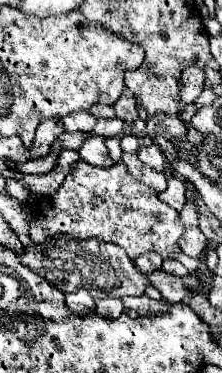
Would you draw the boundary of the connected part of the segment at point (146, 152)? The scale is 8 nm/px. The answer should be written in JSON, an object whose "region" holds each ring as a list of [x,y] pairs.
{"region":[[[151,144],[151,146],[141,146],[141,148],[137,150],[137,156],[139,156],[139,160],[141,160],[143,164],[151,166],[153,170],[159,170],[159,172],[165,170],[165,156],[163,156],[163,152],[161,152],[159,146],[155,146],[155,144]]]}

